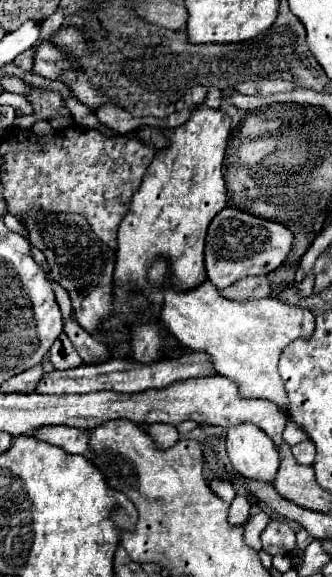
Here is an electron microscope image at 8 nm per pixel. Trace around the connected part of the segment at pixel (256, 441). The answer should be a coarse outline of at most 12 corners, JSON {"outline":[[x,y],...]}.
{"outline":[[252,422],[228,428],[226,452],[246,478],[272,482],[274,442]]}

